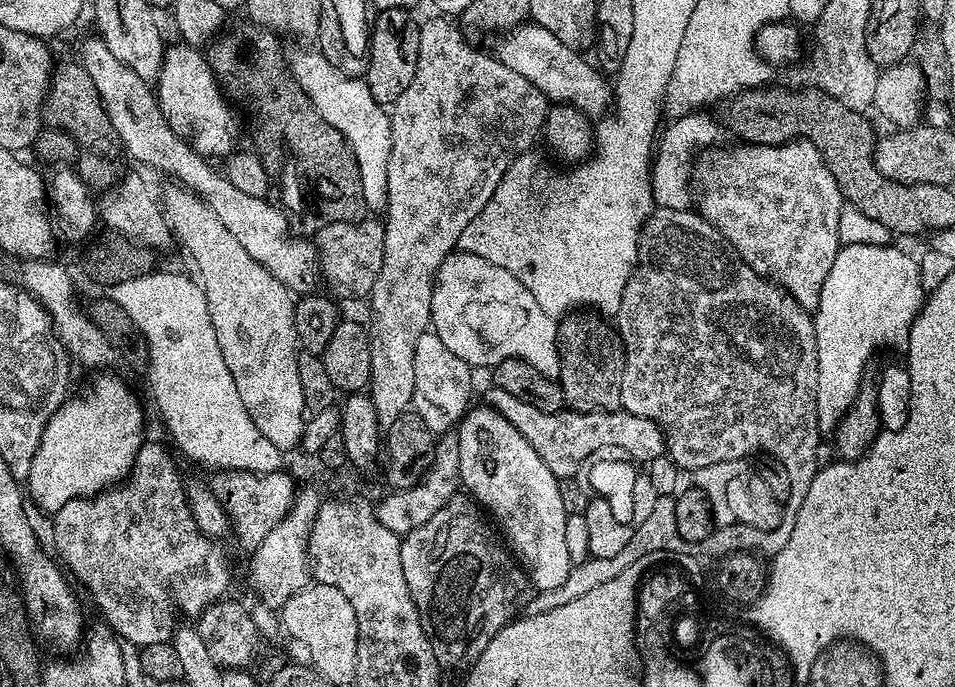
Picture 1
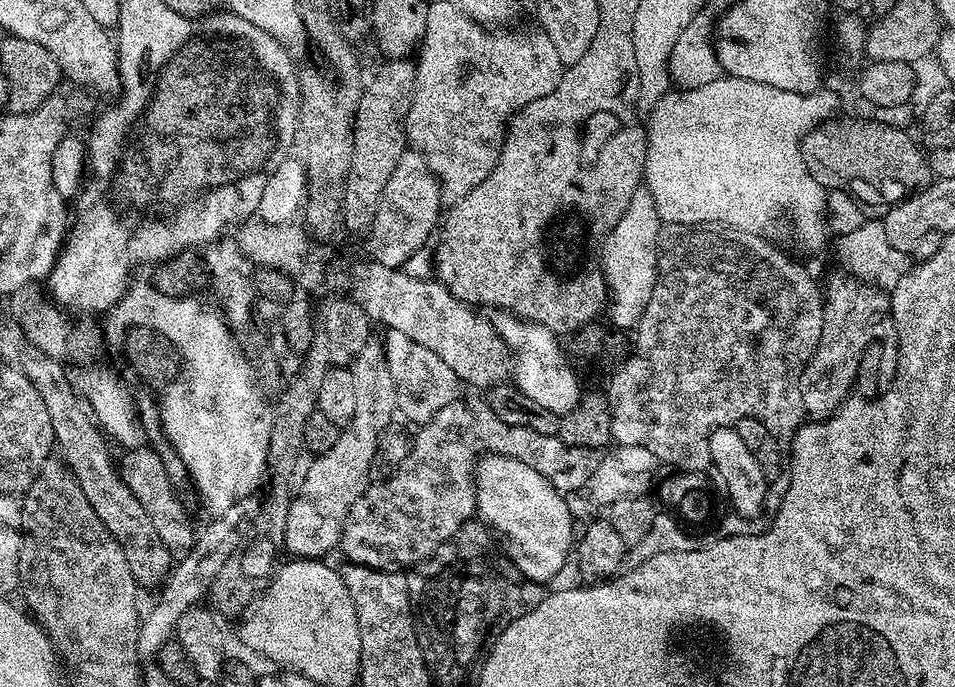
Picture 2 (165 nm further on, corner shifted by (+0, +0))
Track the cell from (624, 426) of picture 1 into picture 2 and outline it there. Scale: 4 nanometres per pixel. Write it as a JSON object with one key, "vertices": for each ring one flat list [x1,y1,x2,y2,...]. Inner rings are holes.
{"vertices":[[476,396,464,399,458,398,450,402,450,406,442,406,434,418,419,425,412,436,410,454,406,454,402,466,398,466,398,470,394,470,387,480,369,483,358,502,350,506,339,547,347,563,377,568,383,572,398,572,411,569,421,564,427,556,432,556,438,546,445,544,466,521,476,516,474,473,476,461,485,454,509,456,518,462,526,462,526,466,538,470,542,478,546,478,562,493,578,491,587,485,589,473,586,470,593,467,593,449,570,448,559,436,538,434,538,430,526,430,526,426,510,426,510,422,502,422,502,418,490,410,487,399,480,397,479,400]]}

